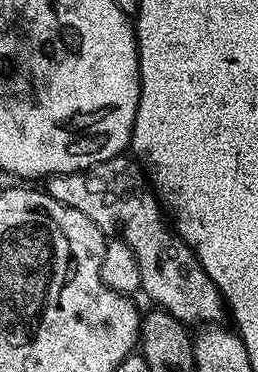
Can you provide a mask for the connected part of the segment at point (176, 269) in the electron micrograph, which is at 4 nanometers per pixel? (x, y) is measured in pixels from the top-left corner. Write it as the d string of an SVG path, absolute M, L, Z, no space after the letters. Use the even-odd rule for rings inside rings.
M130 157L110 158L89 167L88 170L78 170L76 174L52 174L46 179L45 192L61 204L69 208L77 208L77 212L85 212L85 216L89 216L89 220L93 220L93 224L97 224L97 228L101 228L104 235L121 235L123 242L129 244L129 248L133 248L133 256L137 256L142 293L144 295L147 293L155 301L154 305L158 309L166 310L177 321L184 324L192 324L191 322L219 324L224 321L225 303L217 284L209 280L205 268L201 268L197 256L183 243L183 239L166 221L162 222L162 218L165 218L164 211L156 195L149 189L142 169Z

